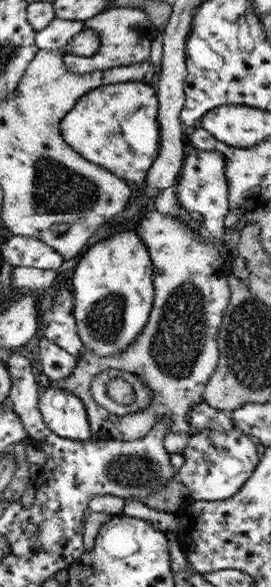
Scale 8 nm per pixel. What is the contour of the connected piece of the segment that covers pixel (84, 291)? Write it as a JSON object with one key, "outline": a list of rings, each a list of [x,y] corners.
{"outline":[[[134,230],[116,231],[83,252],[73,274],[77,331],[89,351],[112,357],[127,350],[145,329],[155,301],[153,263],[146,243]]]}

